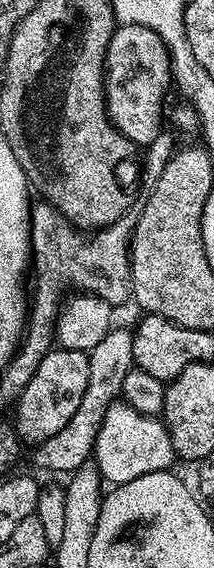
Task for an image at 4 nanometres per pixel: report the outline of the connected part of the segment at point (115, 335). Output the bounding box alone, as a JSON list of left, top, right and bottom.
[37,328,134,474]

